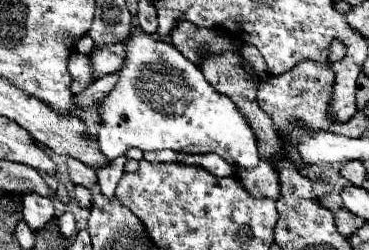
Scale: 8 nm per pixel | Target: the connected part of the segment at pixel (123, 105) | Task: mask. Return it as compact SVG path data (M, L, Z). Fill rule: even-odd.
M130 32L128 44L126 44L126 56L124 64L118 70L118 82L116 88L110 90L102 100L98 100L98 114L102 128L98 130L98 144L106 158L114 160L128 148L140 148L146 150L176 150L186 154L208 154L214 152L222 156L232 166L242 168L254 168L258 164L258 148L256 148L256 136L252 128L246 124L244 116L238 114L238 108L228 96L222 96L214 92L214 88L208 84L208 80L202 76L200 68L186 60L172 44L162 42L160 38L154 38L144 32Z

